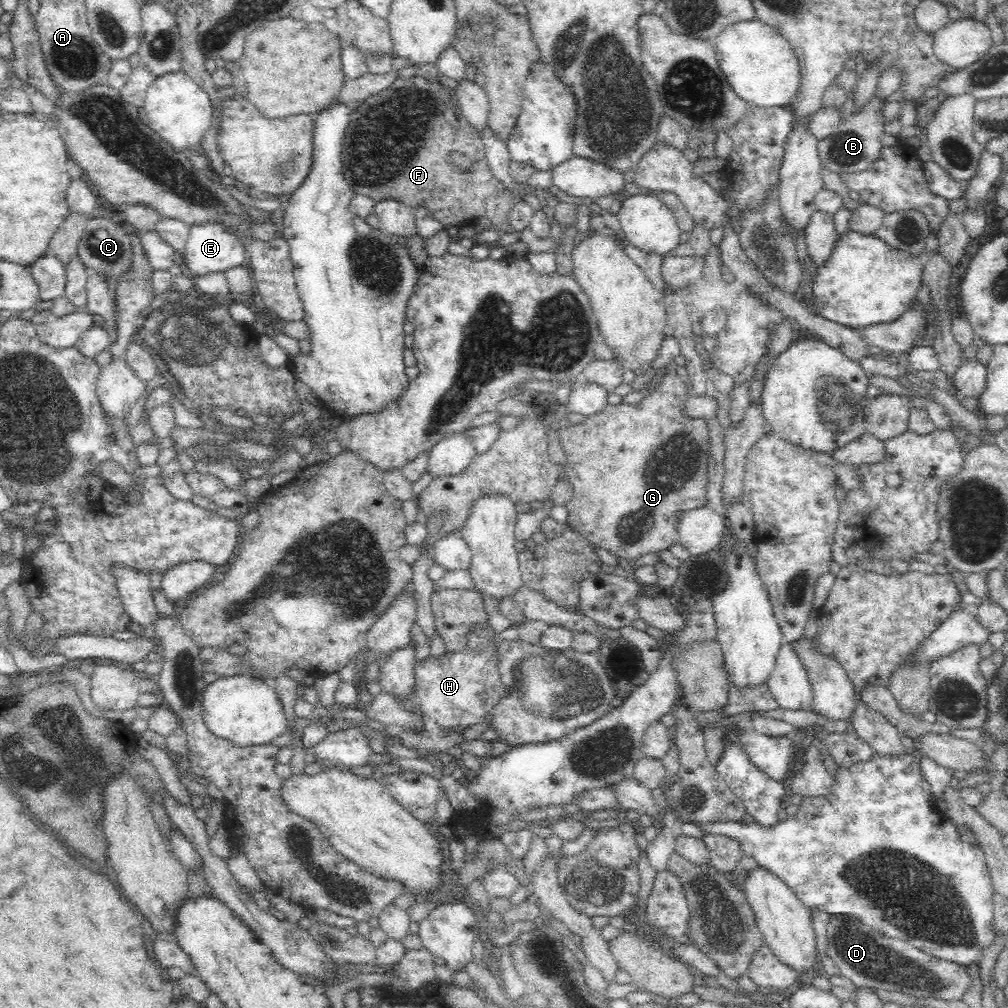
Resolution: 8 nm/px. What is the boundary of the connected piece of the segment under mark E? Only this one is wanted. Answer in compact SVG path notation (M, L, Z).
M215 224L190 226L185 249L182 253L184 255L184 271L194 280L213 273L224 275L228 270L247 263L243 244L235 236Z

